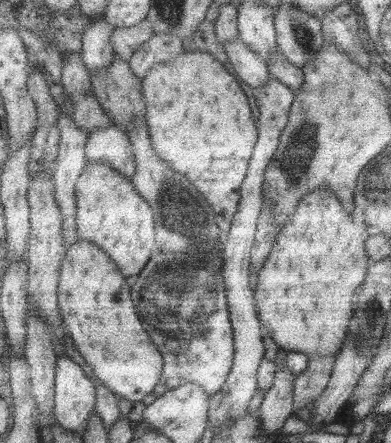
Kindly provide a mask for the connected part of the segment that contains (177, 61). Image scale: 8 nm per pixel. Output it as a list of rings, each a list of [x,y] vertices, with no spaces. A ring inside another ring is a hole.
[[[182,51],[172,61],[151,66],[141,78],[140,92],[145,105],[144,122],[153,151],[167,163],[167,167],[185,176],[195,186],[213,213],[230,220],[238,204],[241,180],[247,171],[247,160],[255,143],[255,121],[235,76],[227,73],[223,64],[211,55]]]

